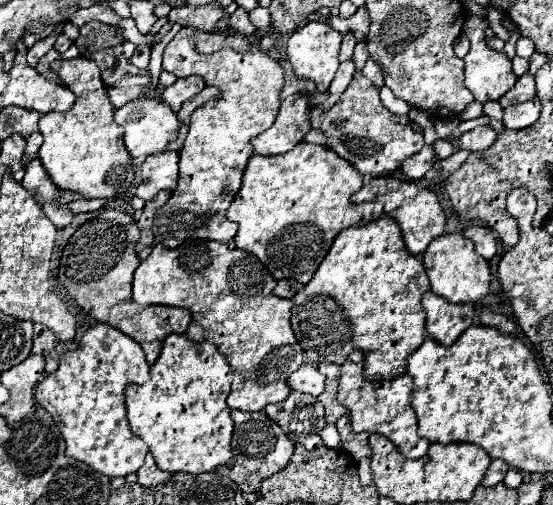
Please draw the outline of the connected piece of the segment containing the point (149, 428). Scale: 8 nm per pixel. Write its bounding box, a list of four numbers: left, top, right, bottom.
[126,334,234,474]

